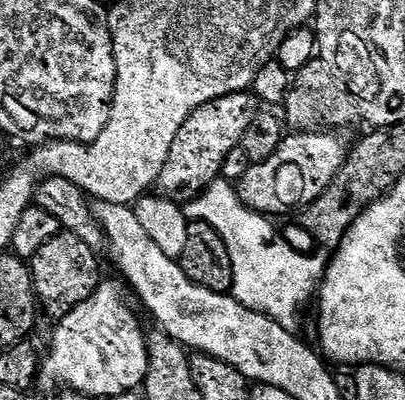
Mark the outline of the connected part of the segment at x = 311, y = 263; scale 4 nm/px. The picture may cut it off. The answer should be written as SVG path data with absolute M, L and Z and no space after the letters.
M224 179L211 182L196 199L184 202L183 208L185 216L190 221L202 221L215 227L215 231L219 231L223 243L227 243L227 251L231 255L231 267L233 268L231 296L243 307L247 307L251 311L259 311L263 315L273 318L274 321L278 321L283 328L296 330L297 324L301 321L301 308L309 300L311 300L310 302L314 300L321 278L325 276L326 258L300 253L295 251L295 247L287 247L287 239L283 239L278 226L273 226L269 222L272 220L266 214L256 213L253 209L247 208L239 199L236 188Z

